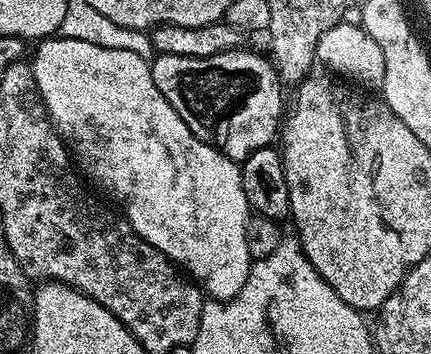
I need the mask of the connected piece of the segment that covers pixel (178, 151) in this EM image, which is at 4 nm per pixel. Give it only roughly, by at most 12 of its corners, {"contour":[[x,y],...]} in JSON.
{"contour":[[39,40],[30,66],[79,170],[227,301],[250,208],[149,60]]}

